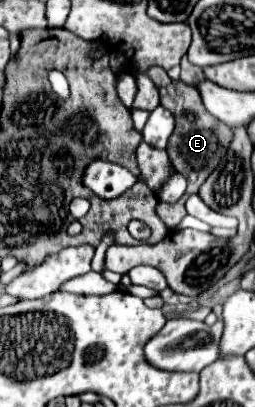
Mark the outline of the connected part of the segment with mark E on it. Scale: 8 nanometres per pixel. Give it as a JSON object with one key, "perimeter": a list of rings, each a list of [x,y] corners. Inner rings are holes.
{"perimeter":[[[161,70],[161,92],[159,94],[161,94],[161,106],[167,108],[167,110],[171,110],[171,114],[175,116],[175,130],[173,130],[169,142],[167,142],[167,154],[169,154],[171,164],[175,166],[175,170],[181,172],[183,176],[187,176],[187,182],[189,182],[187,194],[185,194],[185,198],[187,198],[189,194],[193,194],[193,192],[199,190],[199,186],[205,182],[205,178],[215,170],[215,166],[223,158],[223,152],[227,152],[227,144],[231,140],[231,130],[221,120],[215,120],[215,116],[211,116],[203,108],[201,96],[199,96],[199,92],[197,92],[195,86],[187,86],[181,80],[171,80],[165,70]]]}

